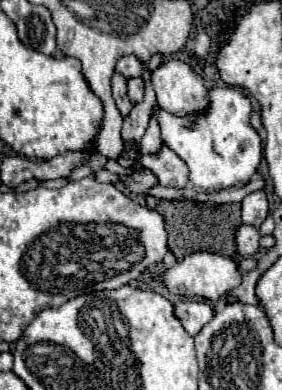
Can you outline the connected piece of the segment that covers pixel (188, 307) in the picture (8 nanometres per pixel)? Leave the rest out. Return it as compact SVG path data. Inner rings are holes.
M182 300L174 304L176 316L182 322L184 330L190 336L196 336L214 316L214 310L210 308L208 302L198 302L198 300Z

